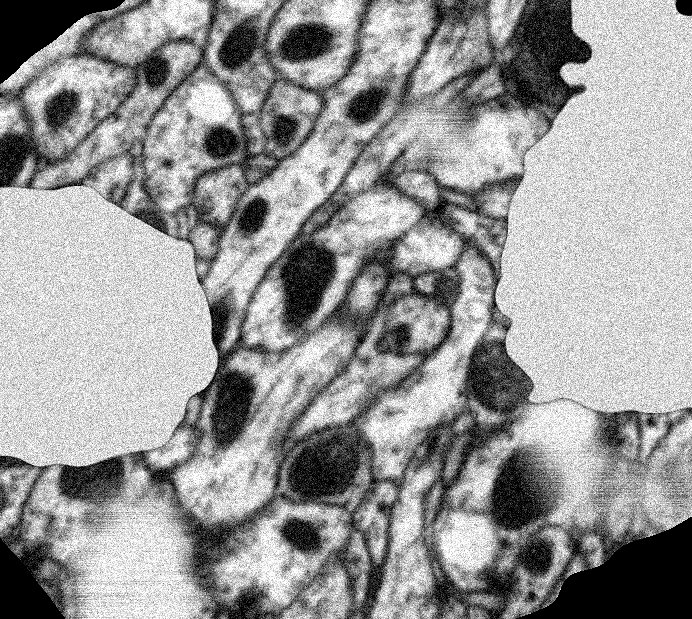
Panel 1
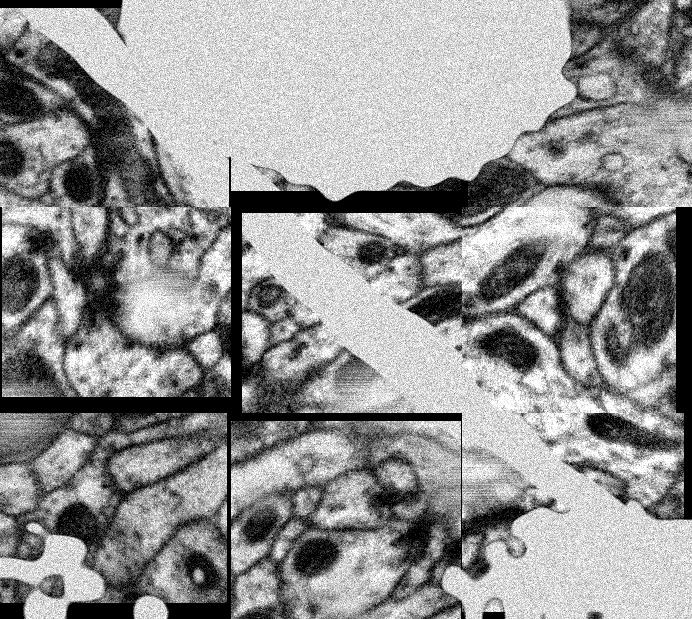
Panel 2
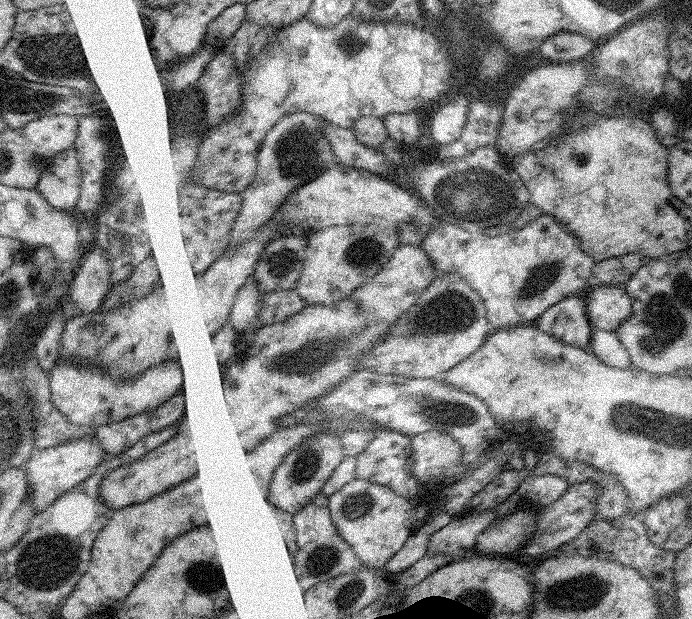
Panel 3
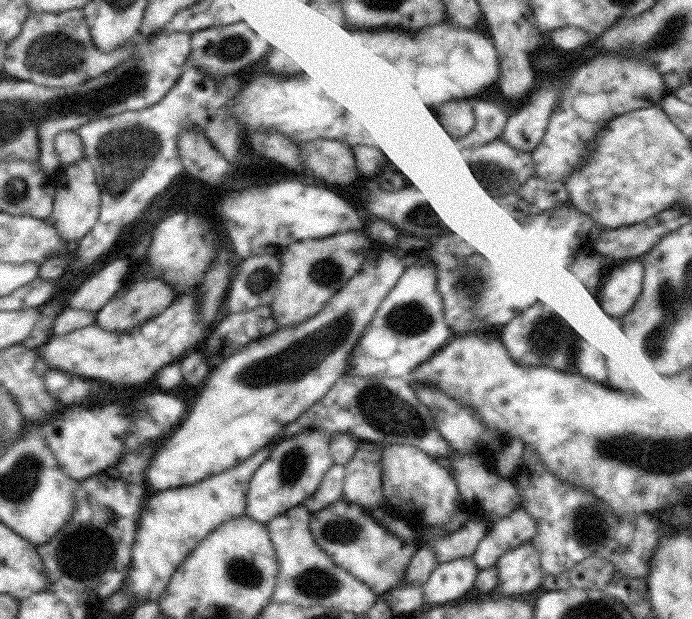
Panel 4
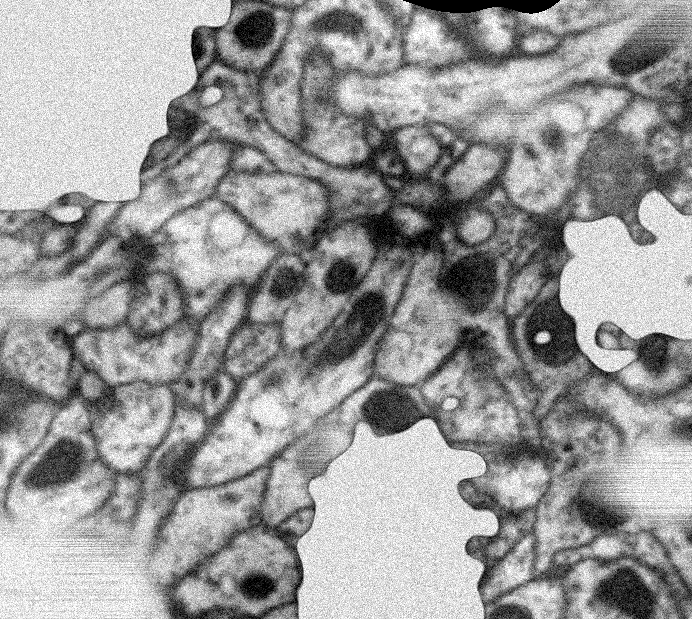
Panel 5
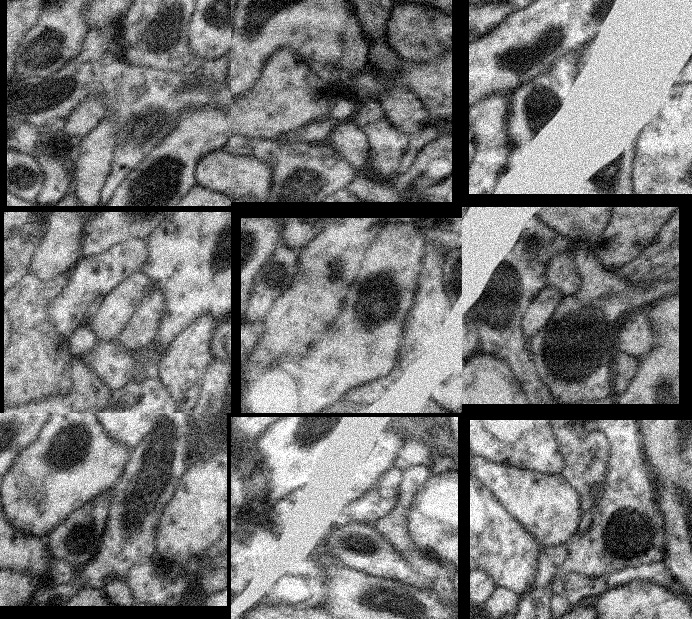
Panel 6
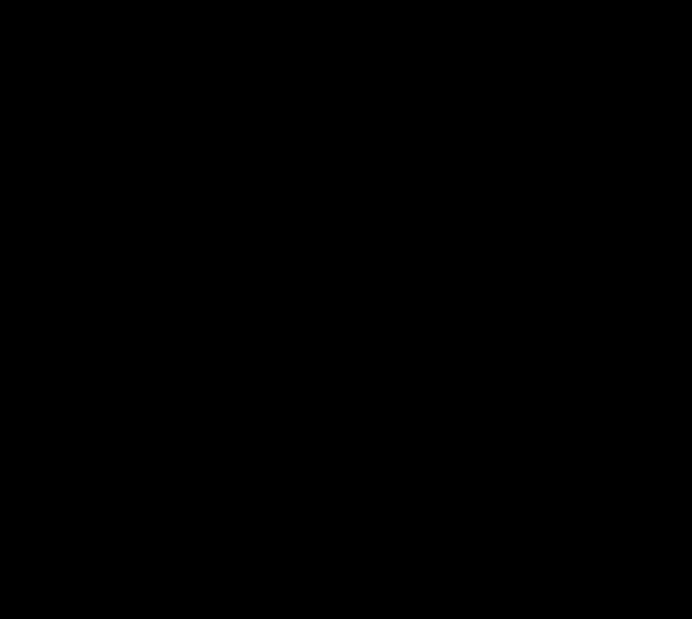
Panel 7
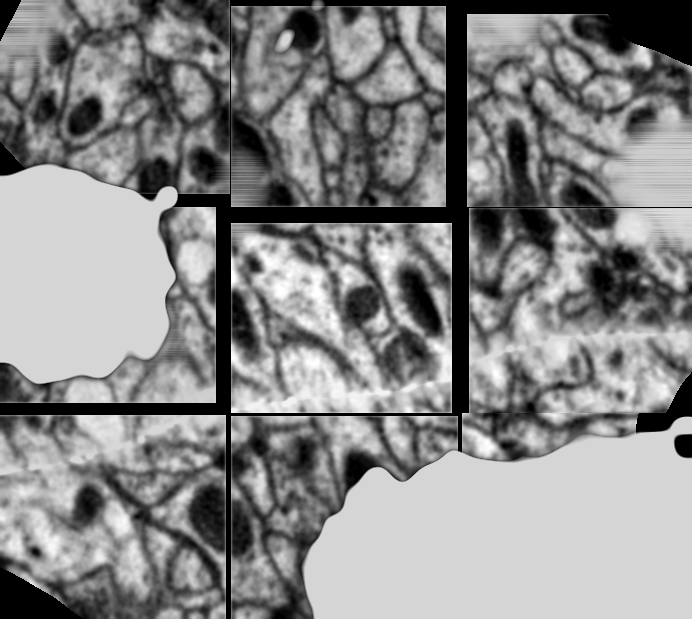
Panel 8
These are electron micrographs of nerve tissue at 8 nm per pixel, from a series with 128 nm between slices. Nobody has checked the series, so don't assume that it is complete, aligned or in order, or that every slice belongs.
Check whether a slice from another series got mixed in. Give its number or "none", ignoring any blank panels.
none

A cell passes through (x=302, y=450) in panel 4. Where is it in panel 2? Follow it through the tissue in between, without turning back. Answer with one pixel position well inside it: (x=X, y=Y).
(x=251, y=541)

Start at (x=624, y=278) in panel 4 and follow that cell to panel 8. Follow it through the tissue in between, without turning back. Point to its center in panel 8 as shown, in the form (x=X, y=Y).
(x=187, y=573)

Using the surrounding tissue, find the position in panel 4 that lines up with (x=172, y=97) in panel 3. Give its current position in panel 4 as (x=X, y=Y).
(x=128, y=123)

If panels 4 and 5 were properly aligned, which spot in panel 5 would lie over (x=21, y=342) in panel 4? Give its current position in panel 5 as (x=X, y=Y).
(x=50, y=325)

